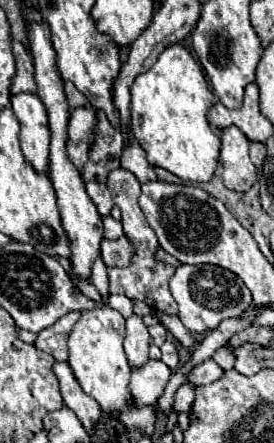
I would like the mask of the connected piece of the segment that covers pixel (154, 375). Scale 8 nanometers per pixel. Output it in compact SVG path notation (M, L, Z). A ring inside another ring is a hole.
M149 360L143 366L131 370L129 390L139 406L155 404L157 398L163 394L165 384L169 382L171 370L161 360Z

